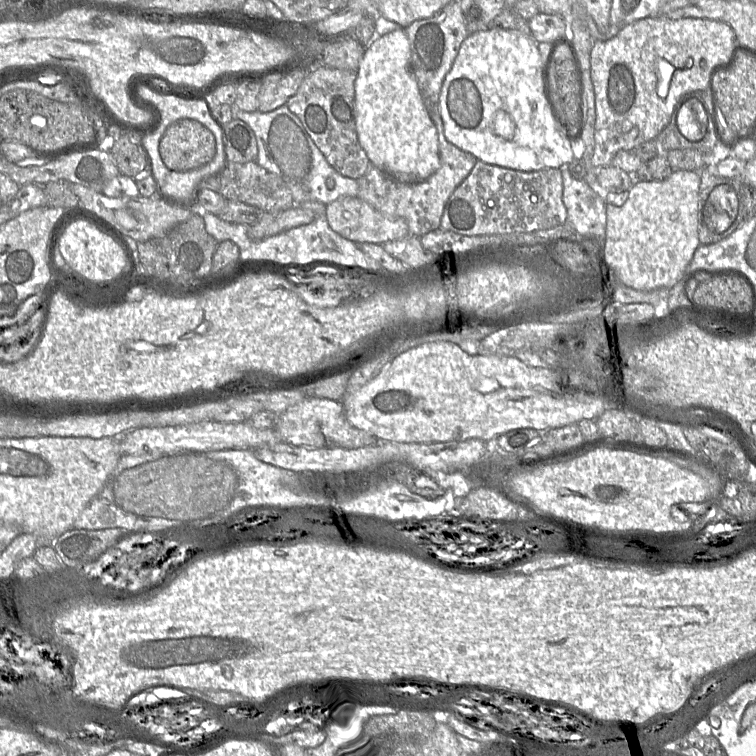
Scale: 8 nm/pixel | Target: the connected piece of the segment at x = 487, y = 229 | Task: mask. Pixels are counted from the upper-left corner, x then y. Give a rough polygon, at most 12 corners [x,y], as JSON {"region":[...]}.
{"region":[[478,160],[440,228],[466,236],[567,222],[559,168]]}

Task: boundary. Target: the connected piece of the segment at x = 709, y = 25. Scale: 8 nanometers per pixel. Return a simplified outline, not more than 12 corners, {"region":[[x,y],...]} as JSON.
{"region":[[643,18],[590,52],[593,167],[656,139],[738,45]]}

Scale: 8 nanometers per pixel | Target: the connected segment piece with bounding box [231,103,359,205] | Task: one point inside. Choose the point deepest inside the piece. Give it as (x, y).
(284, 147)

